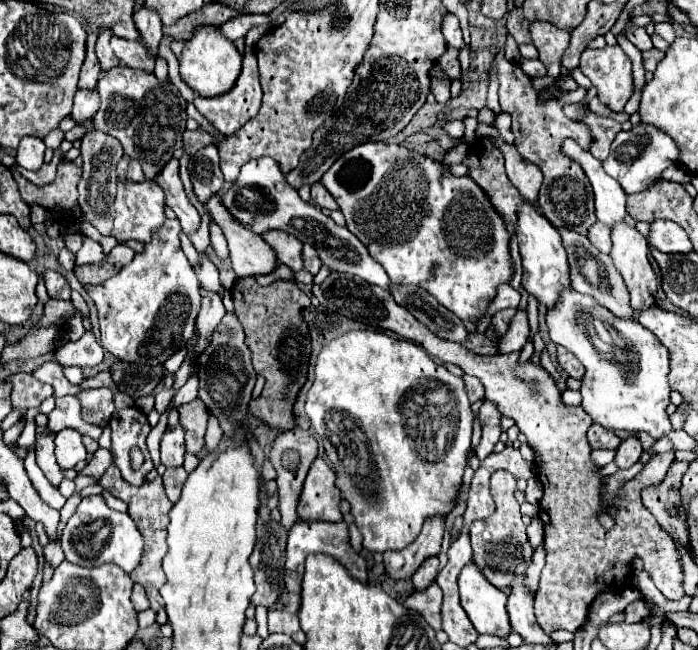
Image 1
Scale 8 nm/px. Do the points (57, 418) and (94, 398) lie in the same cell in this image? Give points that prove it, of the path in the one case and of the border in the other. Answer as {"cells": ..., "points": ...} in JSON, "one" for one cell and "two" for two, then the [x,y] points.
{"cells":"two","points":[[77,395],[82,406],[81,415],[83,421],[86,421],[87,423],[90,423],[94,426],[100,426]]}

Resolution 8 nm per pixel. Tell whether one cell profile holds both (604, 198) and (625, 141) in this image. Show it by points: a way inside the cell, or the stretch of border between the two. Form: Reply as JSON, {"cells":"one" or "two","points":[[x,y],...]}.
{"cells":"two","points":[[602,162],[605,173],[609,177],[616,179],[626,194]]}

